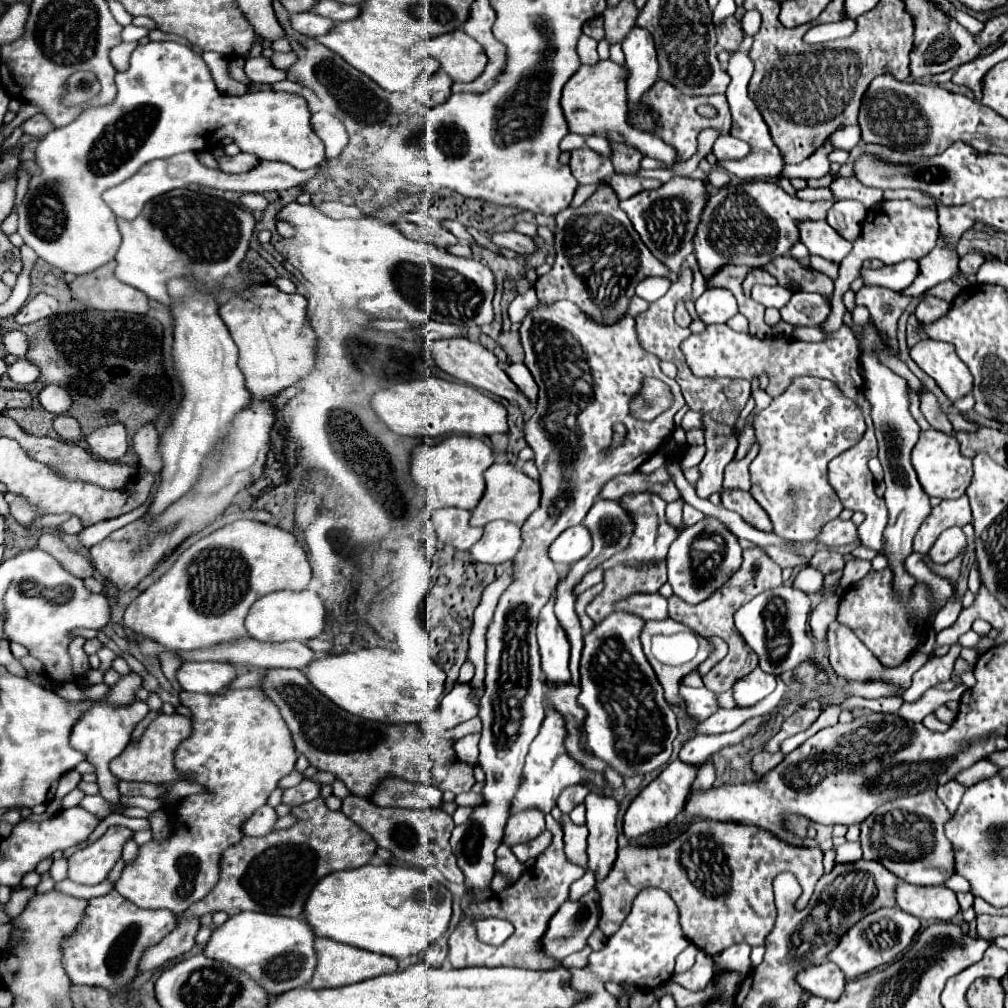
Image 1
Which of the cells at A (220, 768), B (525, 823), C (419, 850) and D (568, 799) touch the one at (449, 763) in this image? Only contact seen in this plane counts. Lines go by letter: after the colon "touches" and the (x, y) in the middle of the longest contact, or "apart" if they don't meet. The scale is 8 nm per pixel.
A: touches (281, 716)
B: apart
C: touches (360, 795)
D: apart

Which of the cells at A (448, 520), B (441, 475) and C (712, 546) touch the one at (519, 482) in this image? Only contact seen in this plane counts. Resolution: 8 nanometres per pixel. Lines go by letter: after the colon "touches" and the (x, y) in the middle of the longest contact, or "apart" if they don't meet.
A: touches (470, 524)
B: touches (484, 486)
C: apart

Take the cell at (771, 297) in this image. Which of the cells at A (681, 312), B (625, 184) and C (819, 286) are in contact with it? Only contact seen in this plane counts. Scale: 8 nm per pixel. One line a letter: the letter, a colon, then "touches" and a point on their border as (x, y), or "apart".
A: apart
B: apart
C: touches (786, 287)

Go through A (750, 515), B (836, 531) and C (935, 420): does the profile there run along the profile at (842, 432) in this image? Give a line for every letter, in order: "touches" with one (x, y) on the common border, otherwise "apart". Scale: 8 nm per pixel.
A: touches (762, 509)
B: touches (824, 526)
C: apart

